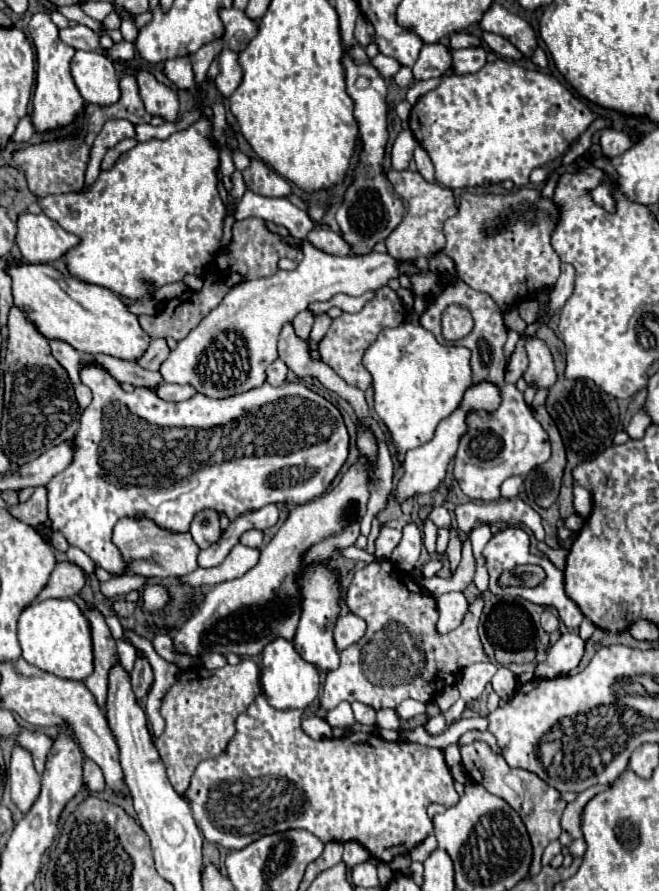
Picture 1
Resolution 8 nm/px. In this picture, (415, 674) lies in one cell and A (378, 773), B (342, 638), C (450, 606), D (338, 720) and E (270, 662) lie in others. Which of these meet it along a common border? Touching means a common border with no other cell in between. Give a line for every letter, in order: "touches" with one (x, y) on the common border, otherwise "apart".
A: apart
B: touches (362, 636)
C: touches (438, 618)
D: touches (338, 704)
E: touches (321, 688)

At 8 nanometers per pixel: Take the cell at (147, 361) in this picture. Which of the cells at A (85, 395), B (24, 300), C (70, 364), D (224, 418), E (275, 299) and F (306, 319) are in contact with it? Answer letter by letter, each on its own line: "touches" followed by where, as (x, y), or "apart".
A: apart
B: touches (143, 351)
C: apart
D: apart
E: touches (164, 360)
F: apart

